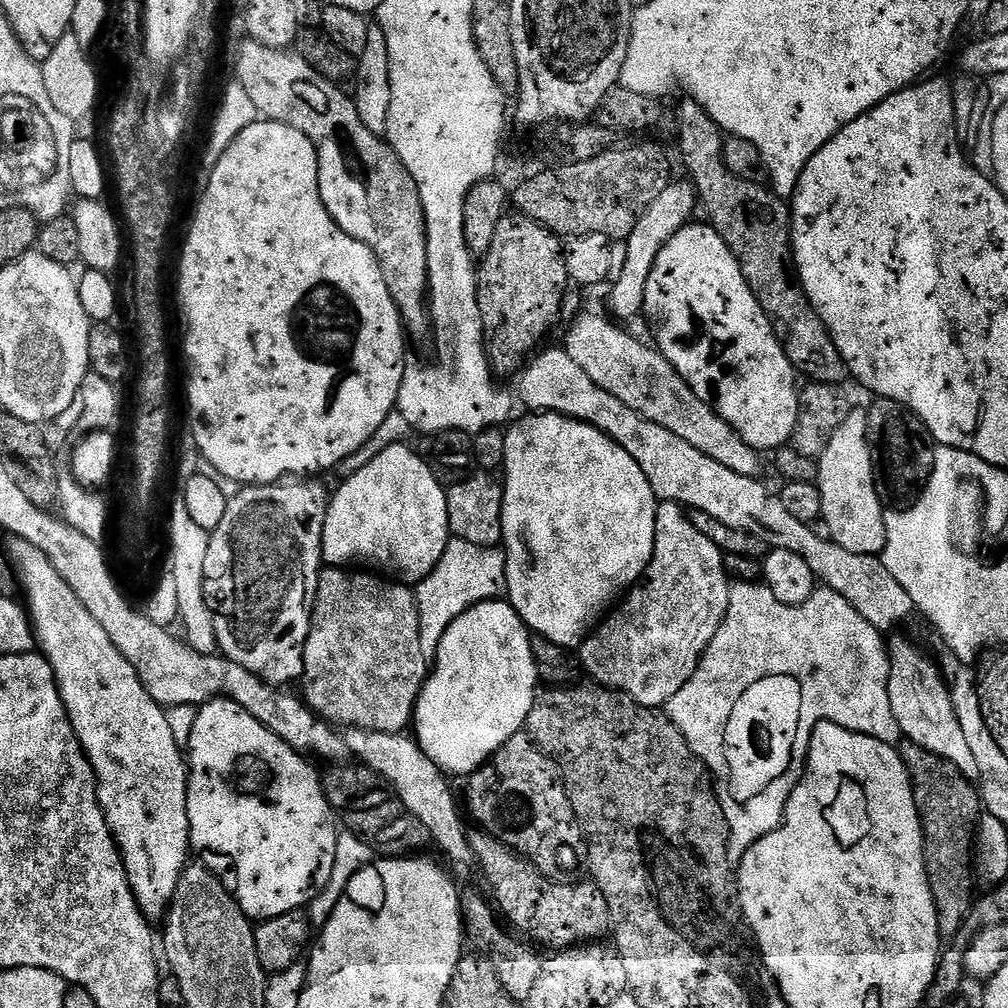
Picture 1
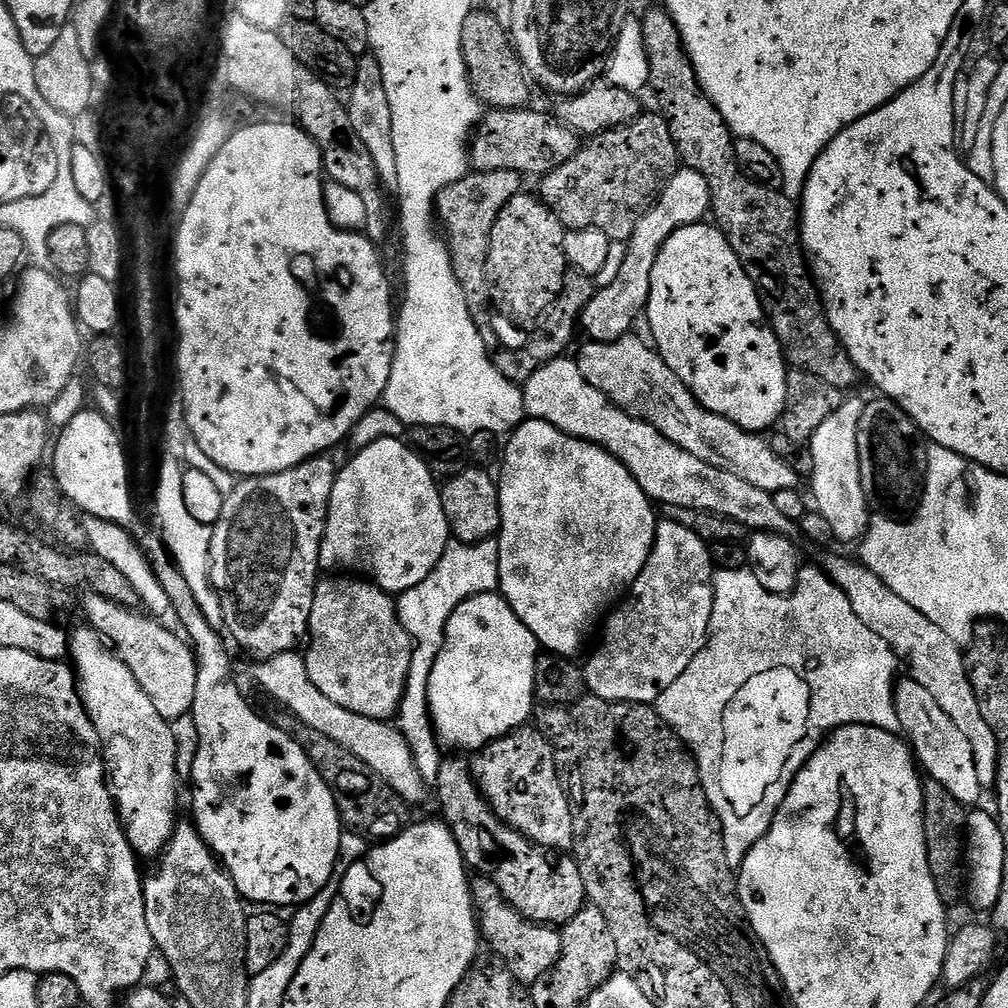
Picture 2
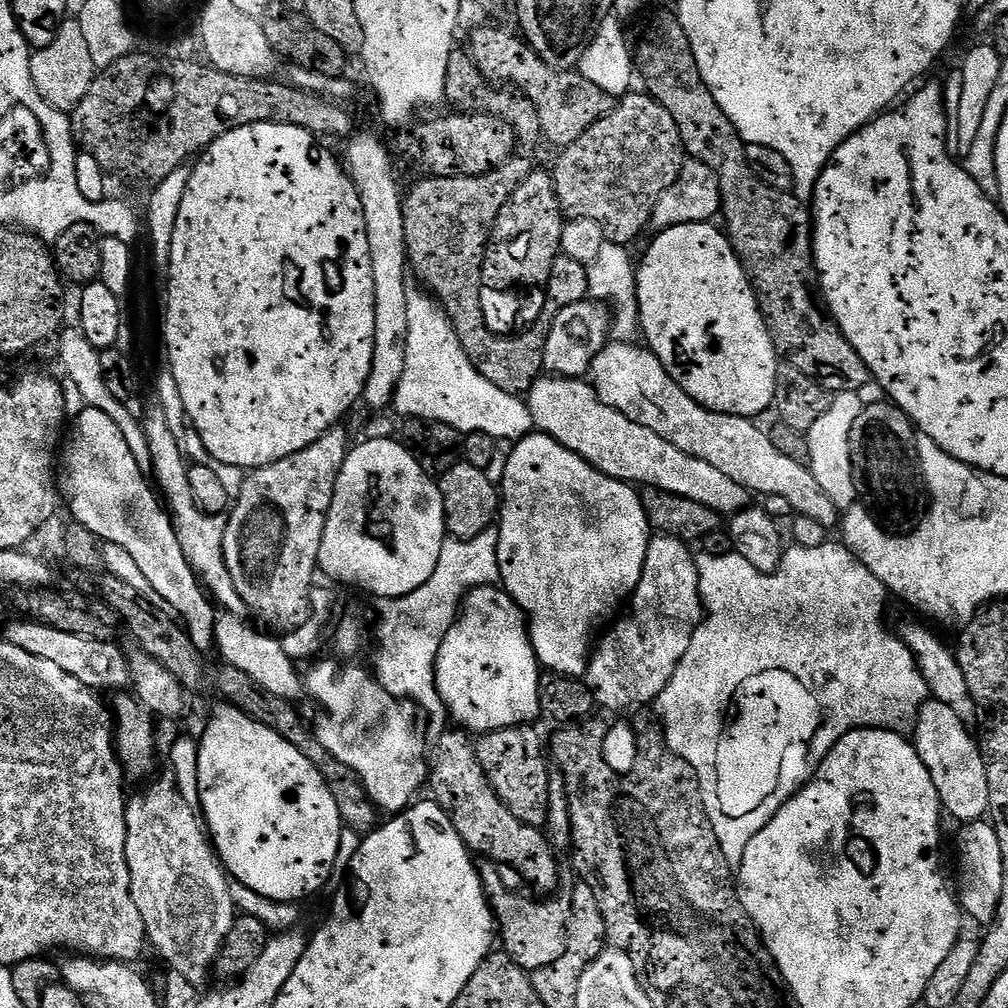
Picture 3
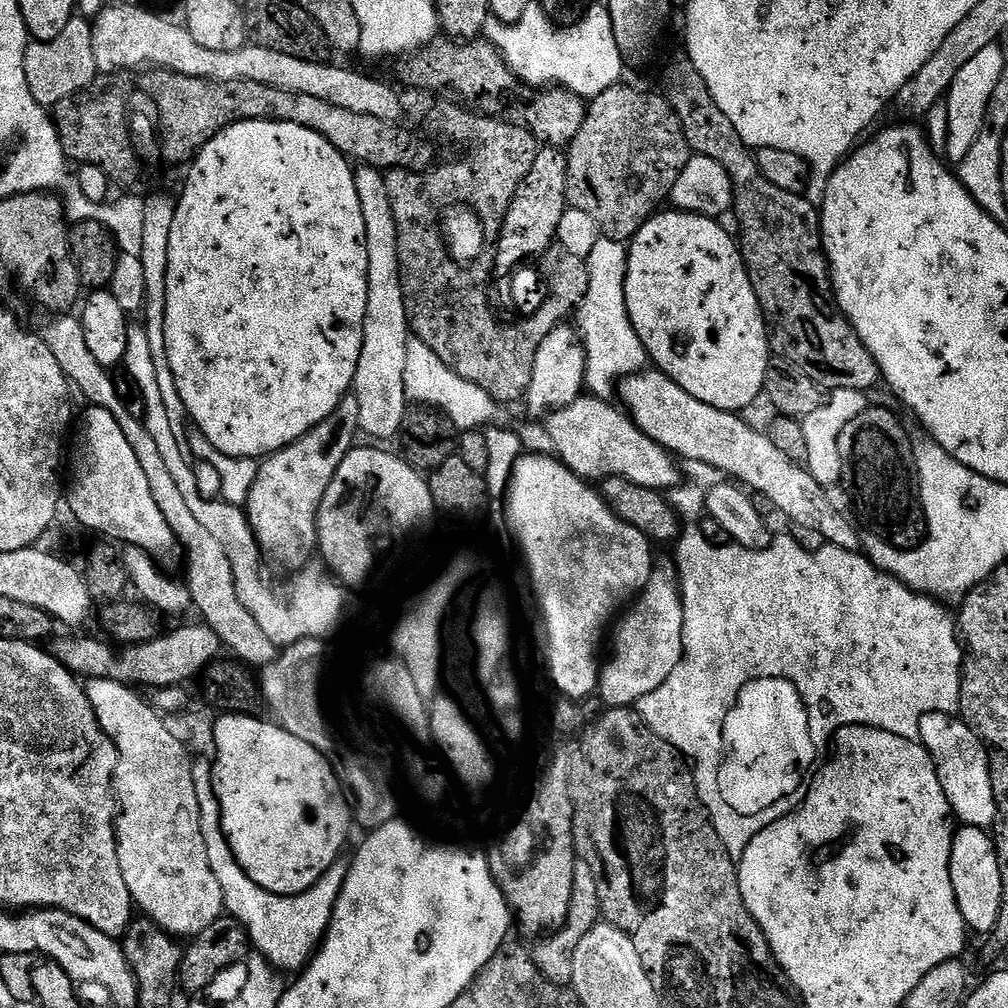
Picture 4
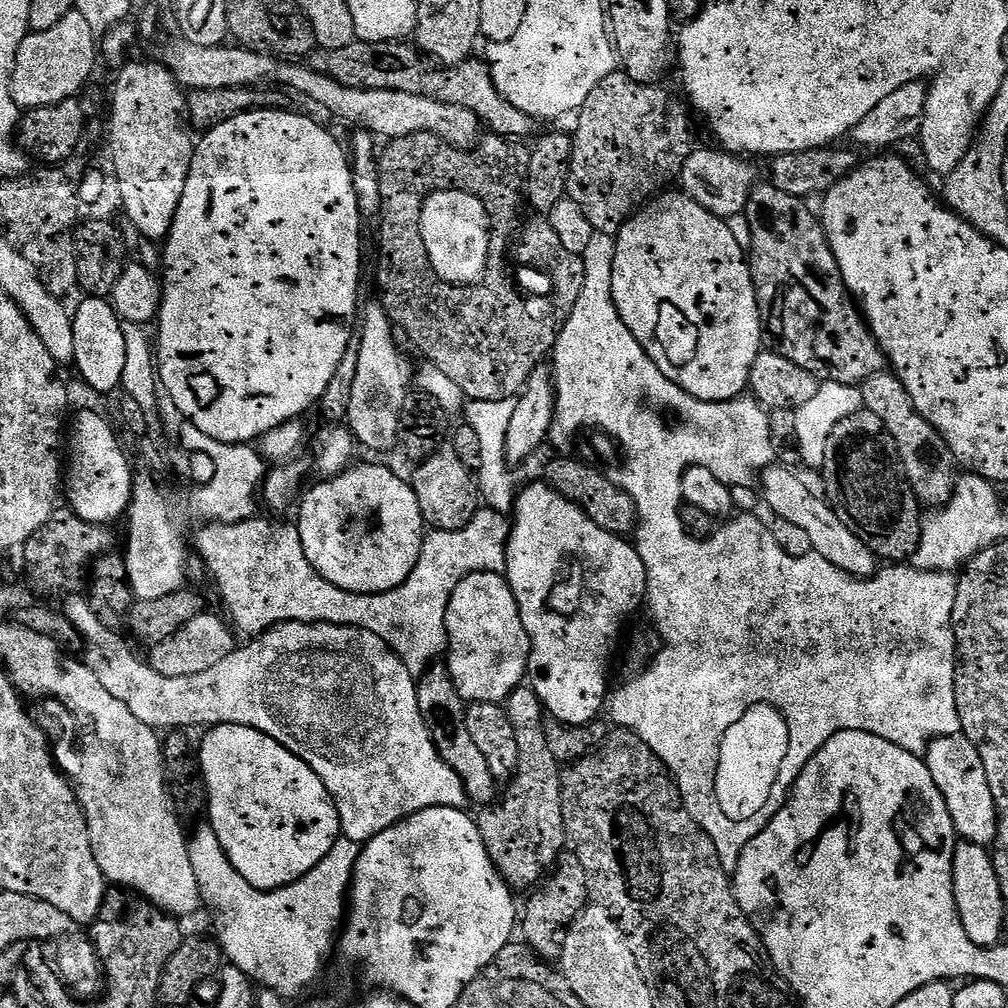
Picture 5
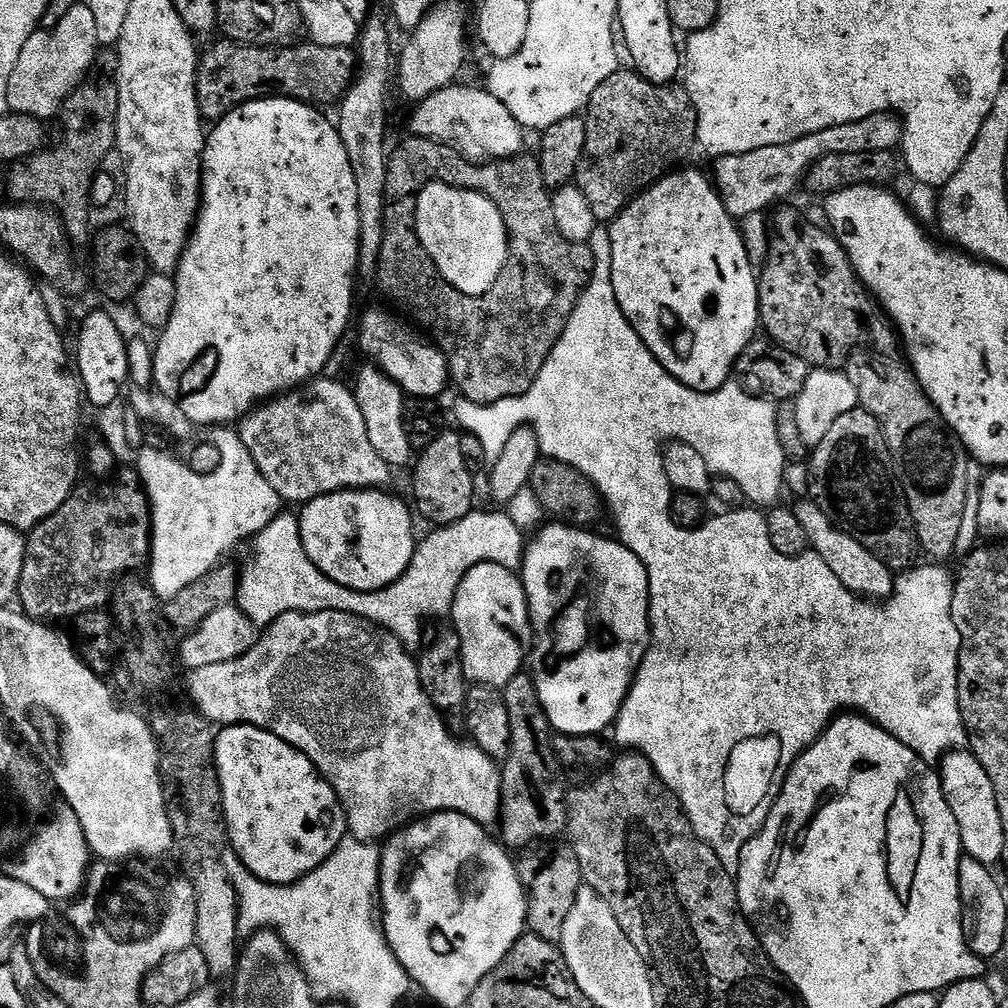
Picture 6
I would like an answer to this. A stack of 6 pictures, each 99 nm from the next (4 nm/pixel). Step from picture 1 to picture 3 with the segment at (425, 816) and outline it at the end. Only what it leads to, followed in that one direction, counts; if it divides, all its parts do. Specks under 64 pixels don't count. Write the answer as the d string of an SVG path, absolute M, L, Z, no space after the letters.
M221 611L216 618L216 648L227 665L246 672L275 696L291 702L304 694L304 682L296 667L297 663L286 654L281 641L277 637L266 636L248 626L237 613Z

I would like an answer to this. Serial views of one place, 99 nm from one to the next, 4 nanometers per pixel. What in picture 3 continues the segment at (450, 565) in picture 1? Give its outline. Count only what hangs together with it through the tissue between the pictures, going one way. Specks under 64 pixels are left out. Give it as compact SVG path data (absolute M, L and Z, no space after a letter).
M499 527L487 528L478 538L469 540L445 539L442 554L438 554L438 566L434 574L405 596L394 600L380 600L376 634L380 650L376 654L374 675L380 685L392 696L410 700L421 713L428 715L426 736L429 741L439 740L446 731L446 709L436 688L436 659L438 650L452 628L464 603L465 596L475 588L500 584L498 566Z

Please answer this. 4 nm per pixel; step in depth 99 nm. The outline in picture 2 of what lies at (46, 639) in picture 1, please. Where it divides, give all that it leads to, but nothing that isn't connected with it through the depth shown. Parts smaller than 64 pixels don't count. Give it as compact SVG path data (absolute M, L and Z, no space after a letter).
M83 626L70 636L70 660L74 665L75 675L78 677L80 698L84 701L84 709L90 714L94 726L100 735L100 745L104 747L104 762L112 789L112 796L116 799L116 811L124 824L124 832L128 836L130 846L137 857L159 857L172 841L176 833L176 744L171 734L169 721L154 710L154 702L138 684L138 678L129 670L126 662L116 655L115 651L106 643L103 636L91 626Z

